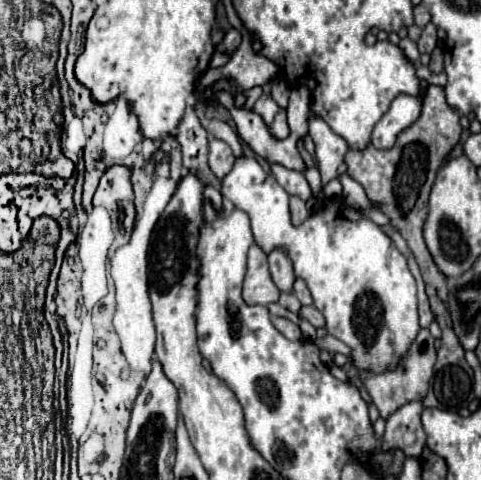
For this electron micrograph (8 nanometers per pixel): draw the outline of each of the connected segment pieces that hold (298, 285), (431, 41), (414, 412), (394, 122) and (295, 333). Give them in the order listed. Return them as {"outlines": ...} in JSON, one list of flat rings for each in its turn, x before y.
{"outlines":[[[298,277,294,281,294,295,300,299,302,305,310,305,312,303,312,297,310,297,310,291,308,291,306,283,302,279,298,279]],[[428,23,424,29,422,29,422,37,418,39,418,49,420,53,432,53,434,47,436,47,436,25,434,23]],[[410,401,398,411,394,411,386,421,386,433,384,433,384,449,402,449,408,457,420,457,426,435,420,423,422,413,420,401]],[[398,95,388,113,376,123,374,127,374,147,378,149,390,149,398,137,400,131,404,131,406,127,410,127,418,115,420,115,420,107,422,107,422,99,414,97,414,95]],[[272,317,272,323,274,323,274,327,276,327,284,337,288,337,290,341,298,341,298,339,302,339,300,327,298,327,296,323,292,323,292,321,284,319,284,317]]]}

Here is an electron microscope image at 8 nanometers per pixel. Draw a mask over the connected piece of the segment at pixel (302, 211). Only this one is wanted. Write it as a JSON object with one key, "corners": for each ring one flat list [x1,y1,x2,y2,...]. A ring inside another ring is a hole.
{"corners":[[290,197,290,217,292,217,294,225,300,225,302,221,308,219,306,203,300,197]]}

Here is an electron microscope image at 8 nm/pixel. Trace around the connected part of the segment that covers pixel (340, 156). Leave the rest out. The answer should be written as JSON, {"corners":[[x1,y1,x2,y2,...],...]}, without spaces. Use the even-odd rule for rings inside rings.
{"corners":[[310,117,308,135,316,145,316,163,322,177,322,185,326,185,330,179,336,177,336,171,344,161,348,145,322,119,316,119,316,117]]}

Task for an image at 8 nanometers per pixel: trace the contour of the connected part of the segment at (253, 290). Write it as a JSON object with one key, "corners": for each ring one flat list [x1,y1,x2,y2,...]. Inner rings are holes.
{"corners":[[252,245,248,251,248,271,244,277,244,301,252,305,270,305,278,301,280,291,270,279,270,271,266,267,266,253]]}

